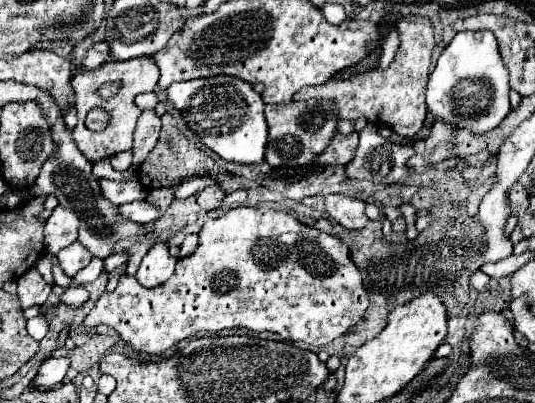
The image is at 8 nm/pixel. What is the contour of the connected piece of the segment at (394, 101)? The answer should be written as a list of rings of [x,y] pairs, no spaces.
[[[405,16],[397,22],[397,32],[399,32],[399,50],[389,66],[391,76],[369,76],[369,72],[357,74],[353,78],[337,80],[331,78],[329,82],[321,86],[305,86],[301,88],[293,100],[307,102],[311,98],[325,98],[335,104],[335,110],[339,118],[345,120],[357,120],[357,118],[367,118],[369,124],[375,126],[389,126],[393,128],[399,136],[411,138],[415,136],[425,120],[427,106],[425,106],[425,84],[429,78],[429,62],[431,62],[431,52],[435,48],[433,40],[433,24],[429,18],[423,16]]]

